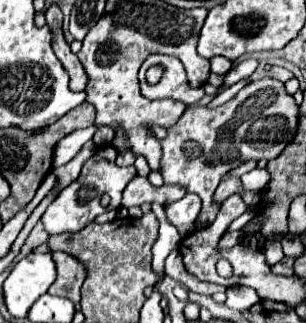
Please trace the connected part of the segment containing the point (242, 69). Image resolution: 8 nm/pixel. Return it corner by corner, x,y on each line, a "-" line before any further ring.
247,58
247,60
237,62
237,64
225,74
225,84
231,86
231,84
235,84
235,82
247,78
247,76
251,76
251,74
255,72
255,68
257,68
257,60
253,60
253,58

